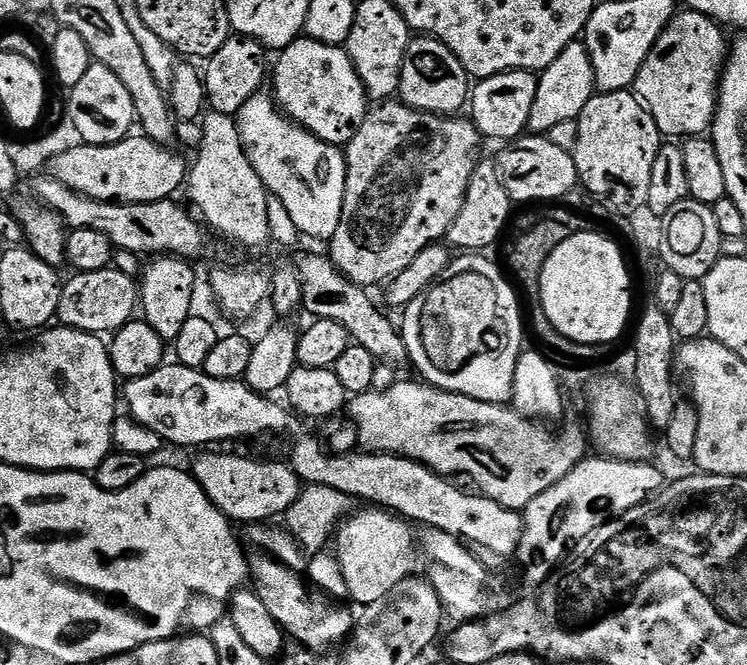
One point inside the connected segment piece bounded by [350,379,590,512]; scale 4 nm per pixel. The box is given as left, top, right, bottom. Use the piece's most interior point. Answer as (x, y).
(512, 458)

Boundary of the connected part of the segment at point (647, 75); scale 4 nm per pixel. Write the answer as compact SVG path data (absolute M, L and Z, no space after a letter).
M680 10L668 23L666 30L662 30L658 42L654 42L646 62L642 62L642 70L638 70L634 91L641 106L654 118L661 137L703 136L711 129L712 119L716 116L721 77L730 53L730 40L724 37L724 32L725 29L706 14Z

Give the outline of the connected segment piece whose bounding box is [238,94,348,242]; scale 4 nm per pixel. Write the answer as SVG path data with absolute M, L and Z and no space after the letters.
M257 94L242 106L238 114L241 141L244 153L250 158L258 178L262 178L265 188L286 206L291 221L297 227L299 235L313 236L316 240L331 241L334 230L338 230L338 222L342 218L342 202L346 194L346 166L348 161L345 153L335 144L322 142L314 134L310 134L294 120L288 119L278 107L271 95Z

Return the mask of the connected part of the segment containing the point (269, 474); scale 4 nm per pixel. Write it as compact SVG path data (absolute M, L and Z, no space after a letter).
M220 450L201 451L190 470L212 504L229 520L238 524L262 524L274 516L283 516L297 501L302 481L291 465L216 451Z

